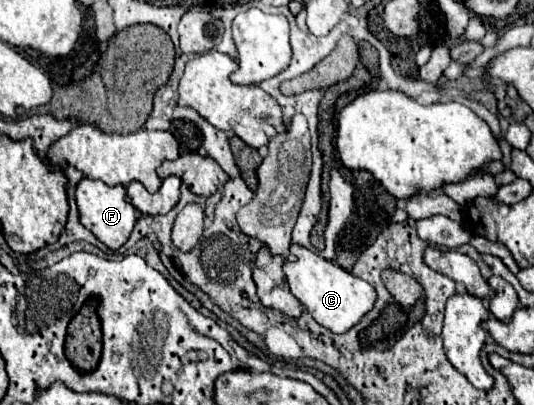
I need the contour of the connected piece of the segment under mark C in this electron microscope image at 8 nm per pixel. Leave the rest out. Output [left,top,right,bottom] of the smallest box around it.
[284,245,376,333]

